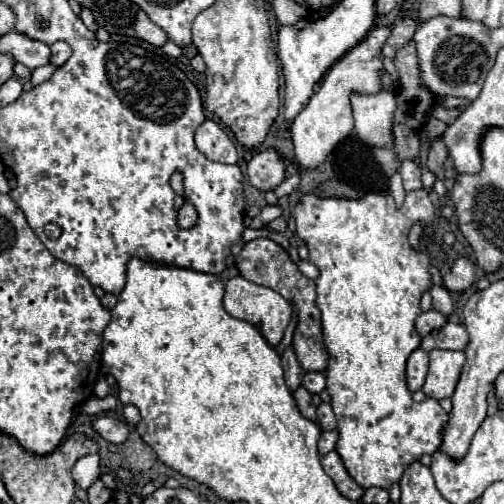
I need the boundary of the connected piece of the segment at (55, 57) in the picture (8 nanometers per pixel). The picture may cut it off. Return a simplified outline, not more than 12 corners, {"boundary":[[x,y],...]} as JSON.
{"boundary":[[65,42],[51,44],[51,64],[63,66],[71,56]]}

